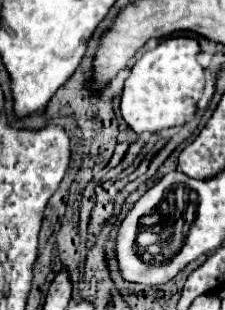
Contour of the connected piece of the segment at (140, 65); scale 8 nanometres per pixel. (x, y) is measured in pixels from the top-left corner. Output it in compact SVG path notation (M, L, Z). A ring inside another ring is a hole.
M168 36L160 40L154 50L148 50L140 60L136 60L120 98L122 118L134 132L158 132L162 128L182 126L194 118L196 104L202 98L206 84L204 68L196 60L198 52L198 40L188 36Z

